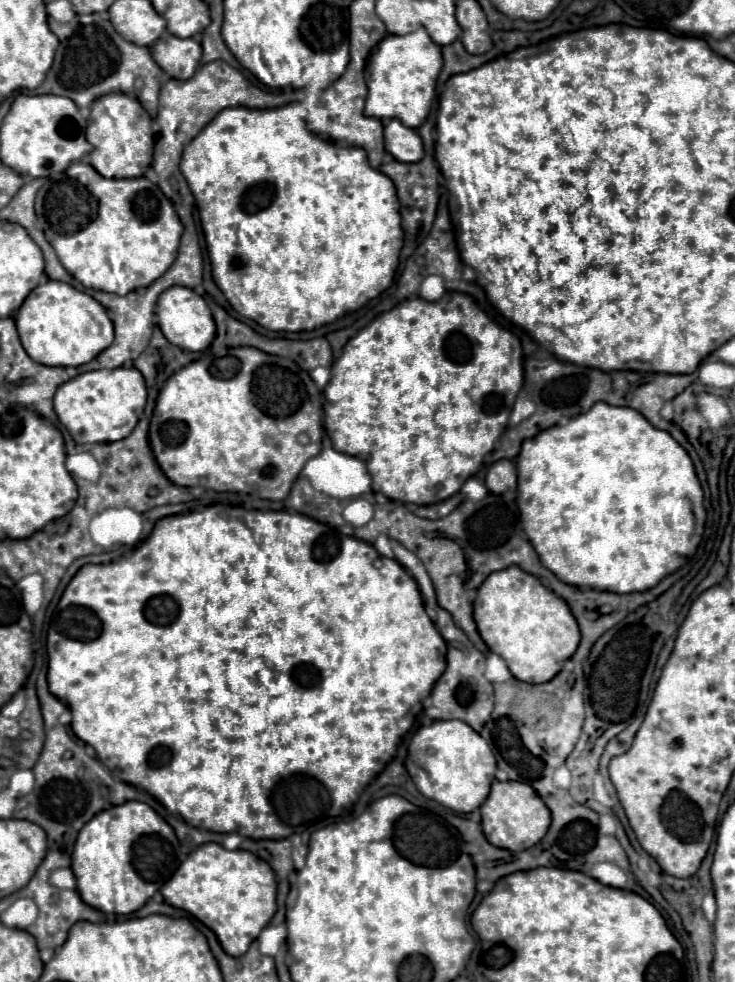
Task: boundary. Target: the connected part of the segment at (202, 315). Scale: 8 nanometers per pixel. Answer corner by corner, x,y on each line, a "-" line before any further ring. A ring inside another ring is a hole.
176,285
176,287
166,289
158,299
156,315
158,315
158,325
164,333
164,337
172,345
178,345
180,349
204,351
204,349
210,347
214,340
216,325
214,319
212,319
212,311
206,305
206,301
188,287
178,287

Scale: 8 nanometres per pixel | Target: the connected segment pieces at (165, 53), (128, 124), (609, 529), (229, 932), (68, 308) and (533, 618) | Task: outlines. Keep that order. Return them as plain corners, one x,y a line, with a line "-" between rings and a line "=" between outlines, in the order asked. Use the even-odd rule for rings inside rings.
164,33
154,45
152,45
152,57
154,61
168,73
172,79
186,81
190,79
202,57
202,47
196,39
188,37
174,37
172,33
=
110,93
96,99
86,129
86,137
94,145
94,151
90,153
90,165
98,169
102,177
108,179
142,177
152,163
154,133
151,125
152,119
148,111
142,107
142,103
136,97
124,93
=
598,401
592,405
590,411
570,419
566,425
554,425
550,429
540,431
531,439
526,439
522,445
520,455
515,459
518,467
518,509
520,509
520,521
524,527
524,533
528,535
532,547
540,555
542,565
546,565
554,575
576,587
592,587
612,593
636,593
636,591
648,591
656,587
666,575
678,571
686,565
690,557
694,557
702,535
704,535
704,523
706,523
706,509
702,509
702,485
698,483
694,463
686,449
668,433
662,429
656,429
642,413
638,413
632,407
614,407
604,401
-
700,497
700,519
694,515
696,501
=
204,843
194,853
190,853
186,861
176,869
174,877
160,889
160,893
164,895
166,903
188,911
206,927
210,927
222,943
224,951
234,957
248,951
250,943
260,935
260,931
270,923
276,913
276,877
270,865
250,851
228,851
218,843
=
62,281
38,285
18,309
16,327
26,353
48,367
84,365
114,341
114,327
106,309
94,297
=
516,565
492,573
480,585
474,601
474,619
488,649
506,661
518,681
526,683
550,681
580,643
580,629
566,601

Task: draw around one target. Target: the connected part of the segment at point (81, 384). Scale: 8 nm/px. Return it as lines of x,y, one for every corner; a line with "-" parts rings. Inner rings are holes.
118,367
82,373
58,387
54,409
60,423
70,431
76,443
120,441
132,433
146,405
146,383
138,369

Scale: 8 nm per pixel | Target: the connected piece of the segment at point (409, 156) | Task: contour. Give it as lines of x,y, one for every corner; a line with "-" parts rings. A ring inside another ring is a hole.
386,121
384,123
384,141
386,141
386,151
402,163
418,163
424,155
422,149
422,139
420,135
402,125
402,121

